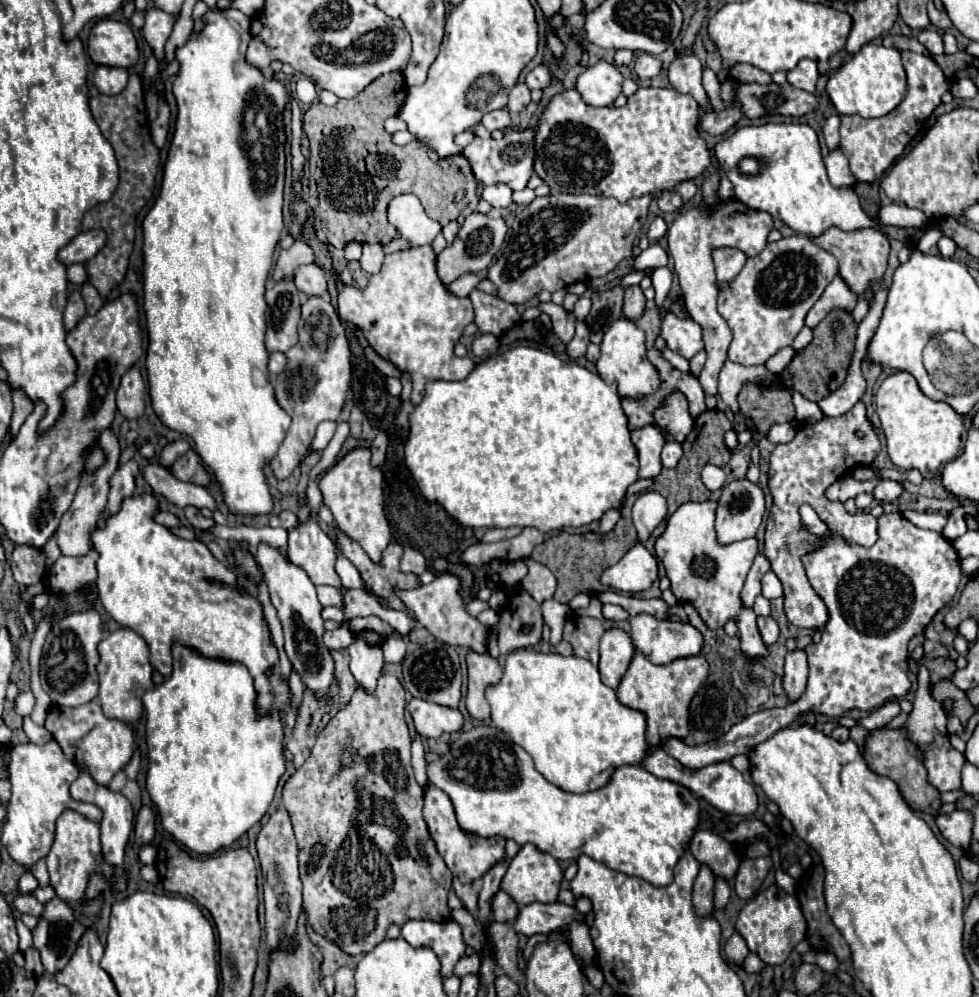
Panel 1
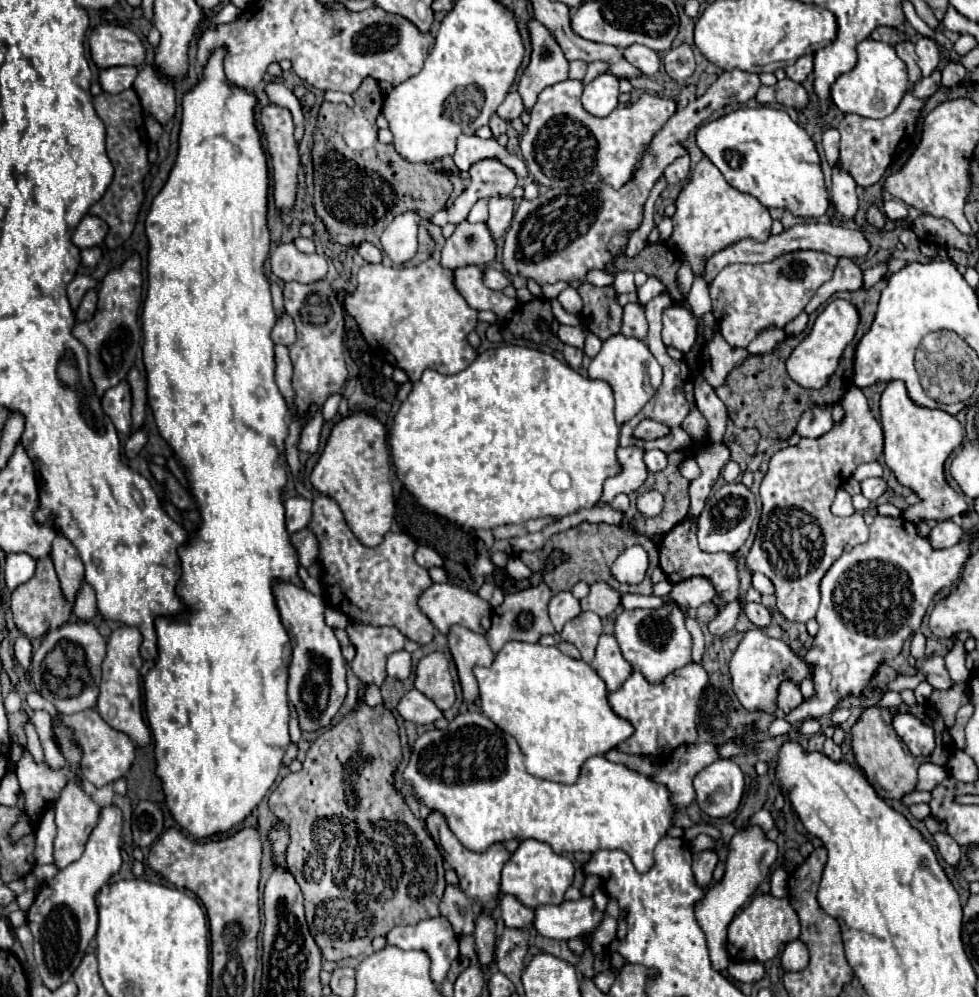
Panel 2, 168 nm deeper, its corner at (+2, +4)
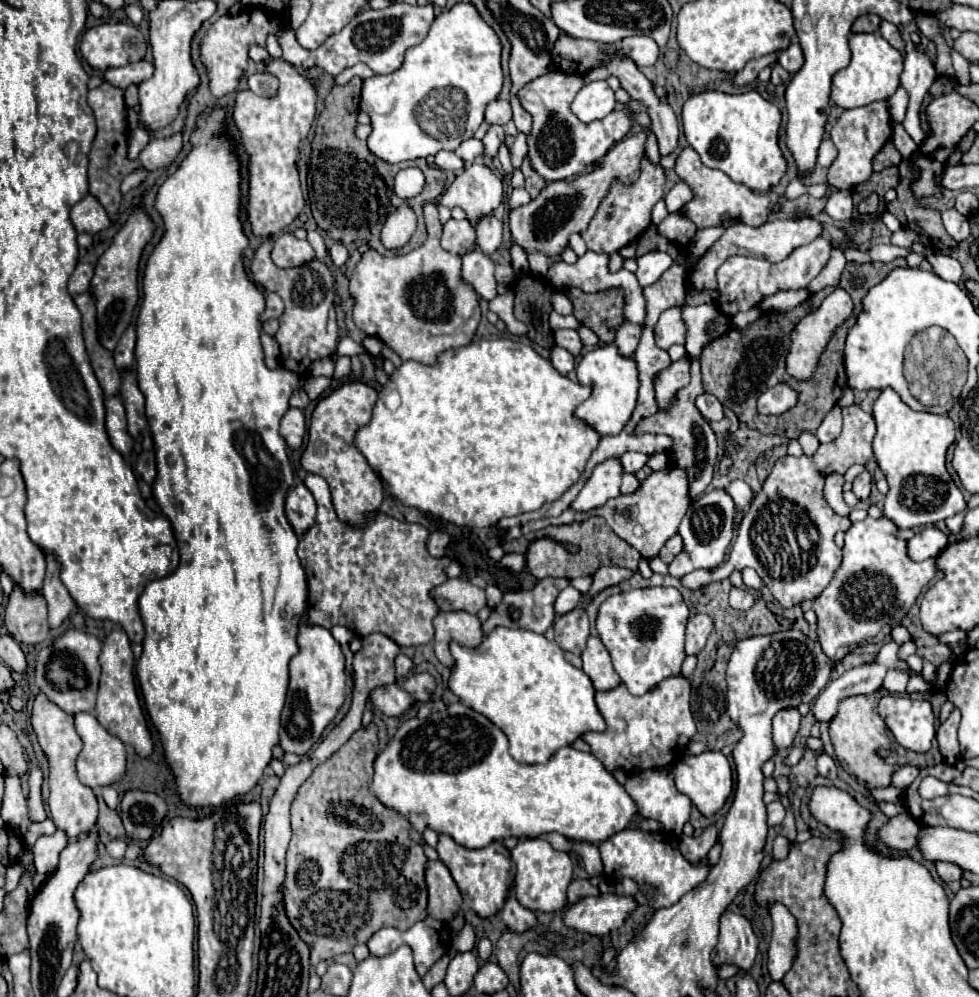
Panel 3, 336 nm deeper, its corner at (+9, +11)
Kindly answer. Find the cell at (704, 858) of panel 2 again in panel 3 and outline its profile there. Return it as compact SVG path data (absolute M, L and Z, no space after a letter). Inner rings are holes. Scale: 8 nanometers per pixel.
M711 823L699 837L681 835L679 847L681 847L681 853L687 861L699 863L715 843L717 843L717 827L715 827L715 823Z

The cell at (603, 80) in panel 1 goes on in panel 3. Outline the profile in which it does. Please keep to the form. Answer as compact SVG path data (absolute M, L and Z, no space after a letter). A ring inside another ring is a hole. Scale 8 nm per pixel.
M593 81L577 93L571 103L571 113L583 123L591 123L607 117L615 109L615 103L613 89L605 81Z

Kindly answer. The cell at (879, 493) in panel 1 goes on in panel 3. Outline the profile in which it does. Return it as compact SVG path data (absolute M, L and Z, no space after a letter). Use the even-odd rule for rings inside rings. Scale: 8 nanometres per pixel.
M863 471L855 481L853 481L853 493L859 497L859 499L867 499L869 497L869 491L871 491L871 475L867 471Z

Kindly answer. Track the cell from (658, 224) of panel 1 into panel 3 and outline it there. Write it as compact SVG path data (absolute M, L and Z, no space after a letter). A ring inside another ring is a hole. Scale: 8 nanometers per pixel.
M679 181L667 195L665 195L665 203L669 211L679 211L685 203L689 203L693 199L693 191L687 183Z

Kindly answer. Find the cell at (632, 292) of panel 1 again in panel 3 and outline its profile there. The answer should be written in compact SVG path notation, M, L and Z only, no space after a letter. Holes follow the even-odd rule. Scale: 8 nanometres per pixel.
M625 321L619 331L617 331L617 337L615 337L615 347L619 349L619 353L623 357L633 357L637 345L639 345L639 337L641 337L641 327L639 325L633 325L629 321Z

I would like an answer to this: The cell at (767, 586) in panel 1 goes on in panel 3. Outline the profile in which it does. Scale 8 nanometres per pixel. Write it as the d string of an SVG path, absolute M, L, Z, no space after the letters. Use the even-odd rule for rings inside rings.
M743 569L743 583L749 587L749 589L761 589L761 585L763 585L763 581L761 581L761 577L753 571L753 569Z

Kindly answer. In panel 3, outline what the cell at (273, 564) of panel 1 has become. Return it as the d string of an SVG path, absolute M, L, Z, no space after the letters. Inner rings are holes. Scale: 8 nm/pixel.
M301 623L297 643L299 653L289 663L291 683L281 713L279 747L285 753L305 755L321 739L325 727L335 719L345 701L345 657L339 643L323 627L309 627L307 623Z

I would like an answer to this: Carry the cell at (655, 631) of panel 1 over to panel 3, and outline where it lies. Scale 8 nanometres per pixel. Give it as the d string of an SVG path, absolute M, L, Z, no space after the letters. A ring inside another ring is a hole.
M675 587L631 589L611 595L601 603L595 629L611 655L613 669L621 677L621 683L633 695L645 695L663 679L681 673L685 659L683 645L687 619L689 607ZM657 593L661 595L661 599L657 597Z

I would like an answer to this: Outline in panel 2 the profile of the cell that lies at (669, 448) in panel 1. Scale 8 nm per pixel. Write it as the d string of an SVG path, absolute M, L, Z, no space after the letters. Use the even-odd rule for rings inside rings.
M648 450L644 454L644 462L646 462L646 466L648 466L650 472L658 472L658 470L666 468L668 454L666 452L658 452L658 450Z

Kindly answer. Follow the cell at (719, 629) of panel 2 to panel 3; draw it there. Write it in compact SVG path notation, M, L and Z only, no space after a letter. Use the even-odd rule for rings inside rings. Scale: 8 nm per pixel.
M695 615L689 619L689 625L687 625L687 641L685 641L685 653L687 655L697 655L703 647L705 647L705 641L709 637L713 629L713 623L707 615Z

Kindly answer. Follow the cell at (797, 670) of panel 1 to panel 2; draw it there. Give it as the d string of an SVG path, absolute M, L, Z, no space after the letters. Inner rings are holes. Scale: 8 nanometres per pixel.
M782 680L778 690L778 706L788 714L792 708L796 708L802 702L800 686L794 684L794 680Z

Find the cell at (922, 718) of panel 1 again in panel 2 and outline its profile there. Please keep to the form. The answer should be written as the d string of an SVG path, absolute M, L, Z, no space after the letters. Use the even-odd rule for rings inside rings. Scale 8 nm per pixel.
M926 762L918 768L918 790L934 790L942 780L948 778L948 772L946 768L938 766L938 764L932 764L932 762Z

